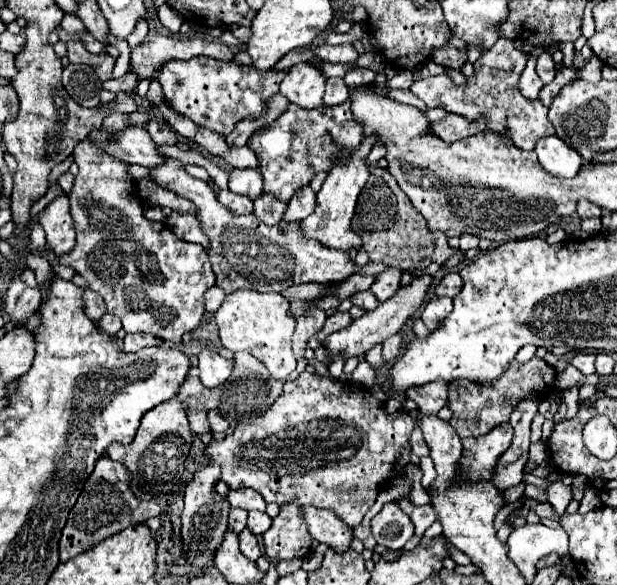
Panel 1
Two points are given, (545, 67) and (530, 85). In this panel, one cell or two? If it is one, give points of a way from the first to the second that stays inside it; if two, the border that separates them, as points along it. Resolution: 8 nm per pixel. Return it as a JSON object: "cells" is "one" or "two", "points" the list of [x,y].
{"cells":"two","points":[[538,58],[536,62],[535,71],[537,72],[539,79],[544,83],[544,85]]}

